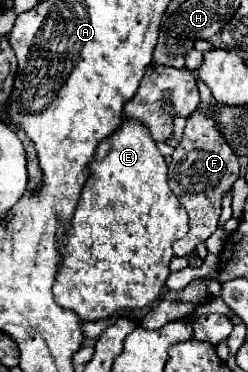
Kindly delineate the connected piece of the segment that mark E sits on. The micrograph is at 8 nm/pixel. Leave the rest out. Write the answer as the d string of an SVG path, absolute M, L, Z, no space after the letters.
M123 122L109 138L101 140L95 160L89 164L89 178L81 190L71 228L63 234L63 266L53 286L55 302L73 310L81 320L95 322L111 316L117 310L137 310L153 304L167 276L173 258L173 242L189 232L187 212L167 184L167 164L155 146L153 138L139 126L139 122Z

